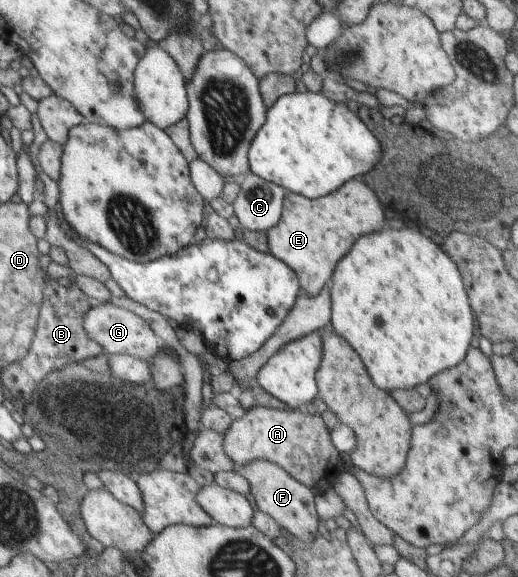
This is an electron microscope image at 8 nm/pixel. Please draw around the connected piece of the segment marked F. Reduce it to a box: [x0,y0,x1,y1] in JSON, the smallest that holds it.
[235,461,320,543]

